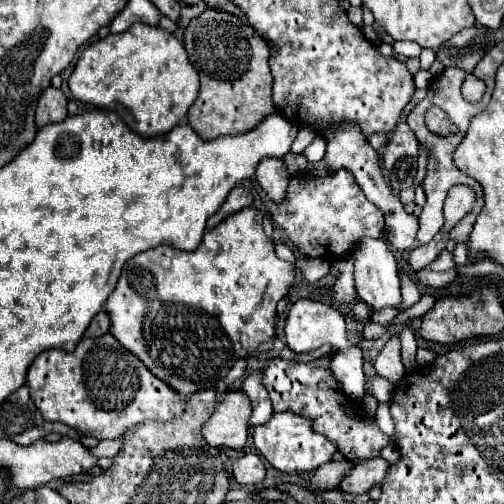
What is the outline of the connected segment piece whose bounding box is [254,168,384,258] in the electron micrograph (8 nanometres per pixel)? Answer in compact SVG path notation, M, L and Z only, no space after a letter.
M342 168L334 174L308 180L304 174L296 174L290 180L286 200L276 204L272 202L258 184L254 184L264 206L274 218L274 224L284 230L288 240L310 258L328 258L342 256L354 250L362 238L380 238L384 236L384 214L362 194L350 170Z

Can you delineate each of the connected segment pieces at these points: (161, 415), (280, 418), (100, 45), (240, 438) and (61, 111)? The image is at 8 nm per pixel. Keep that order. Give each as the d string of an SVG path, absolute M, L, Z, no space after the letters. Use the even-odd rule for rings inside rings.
M112 334L82 338L74 352L60 348L42 352L30 364L26 386L44 420L62 422L98 440L118 438L148 420L170 422L180 418L186 408L186 398L156 378L144 362L126 350Z
M290 410L274 412L266 424L254 426L252 440L260 456L264 456L274 468L282 472L312 472L330 462L334 452L338 450L336 446L328 446L328 438L312 428L312 418L298 416Z
M136 22L124 34L108 34L106 38L92 42L88 48L84 48L68 80L68 86L76 100L92 104L96 108L108 108L118 112L130 126L130 130L134 130L136 134L158 136L170 132L176 124L180 124L186 118L188 108L198 96L200 80L198 72L188 60L184 44L172 32L164 30L162 26Z
M230 390L216 404L214 414L204 424L204 438L216 448L242 450L248 442L252 402L242 390Z
M46 88L36 104L36 126L42 128L52 122L62 122L68 112L66 112L66 96L58 88Z

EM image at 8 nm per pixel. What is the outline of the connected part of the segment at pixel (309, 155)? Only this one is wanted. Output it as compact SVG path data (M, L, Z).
M316 136L312 144L304 150L304 156L308 162L320 162L324 158L324 152L326 152L326 140L322 136Z

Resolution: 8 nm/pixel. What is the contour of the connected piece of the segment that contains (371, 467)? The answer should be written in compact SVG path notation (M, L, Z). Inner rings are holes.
M370 458L370 460L356 462L338 484L338 490L350 492L350 494L368 492L374 484L382 484L382 478L386 476L388 468L390 464L384 458Z

